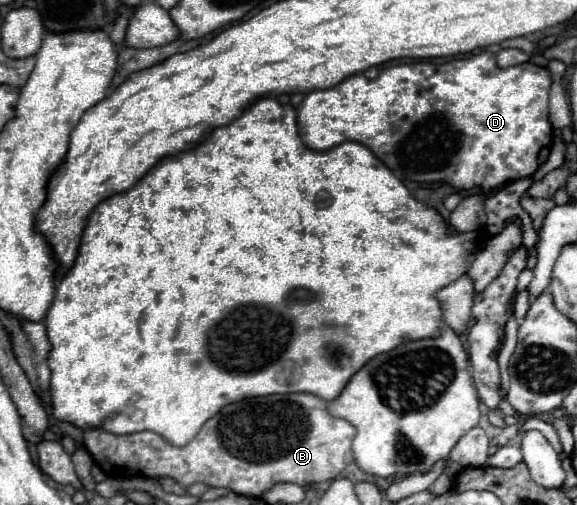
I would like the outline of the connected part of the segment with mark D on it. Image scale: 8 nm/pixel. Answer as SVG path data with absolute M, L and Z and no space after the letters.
M482 51L470 57L457 57L452 60L436 64L429 60L414 61L408 65L388 65L380 71L380 75L376 79L368 79L362 73L358 75L350 75L346 77L342 83L338 83L332 89L316 89L310 91L306 95L306 99L302 101L302 105L298 107L298 127L300 127L300 137L302 141L314 149L314 151L326 151L330 147L336 147L344 141L356 141L366 145L378 159L384 161L384 165L388 169L394 171L394 175L398 179L410 179L416 183L448 183L454 191L468 191L472 187L478 187L482 195L494 195L496 191L500 191L508 181L516 181L516 179L524 179L524 177L532 177L534 171L546 161L548 153L550 153L550 143L552 143L552 125L548 121L548 89L550 89L550 73L546 67L534 65L534 63L522 63L522 65L514 65L508 69L502 69L496 65L494 53L490 51Z

